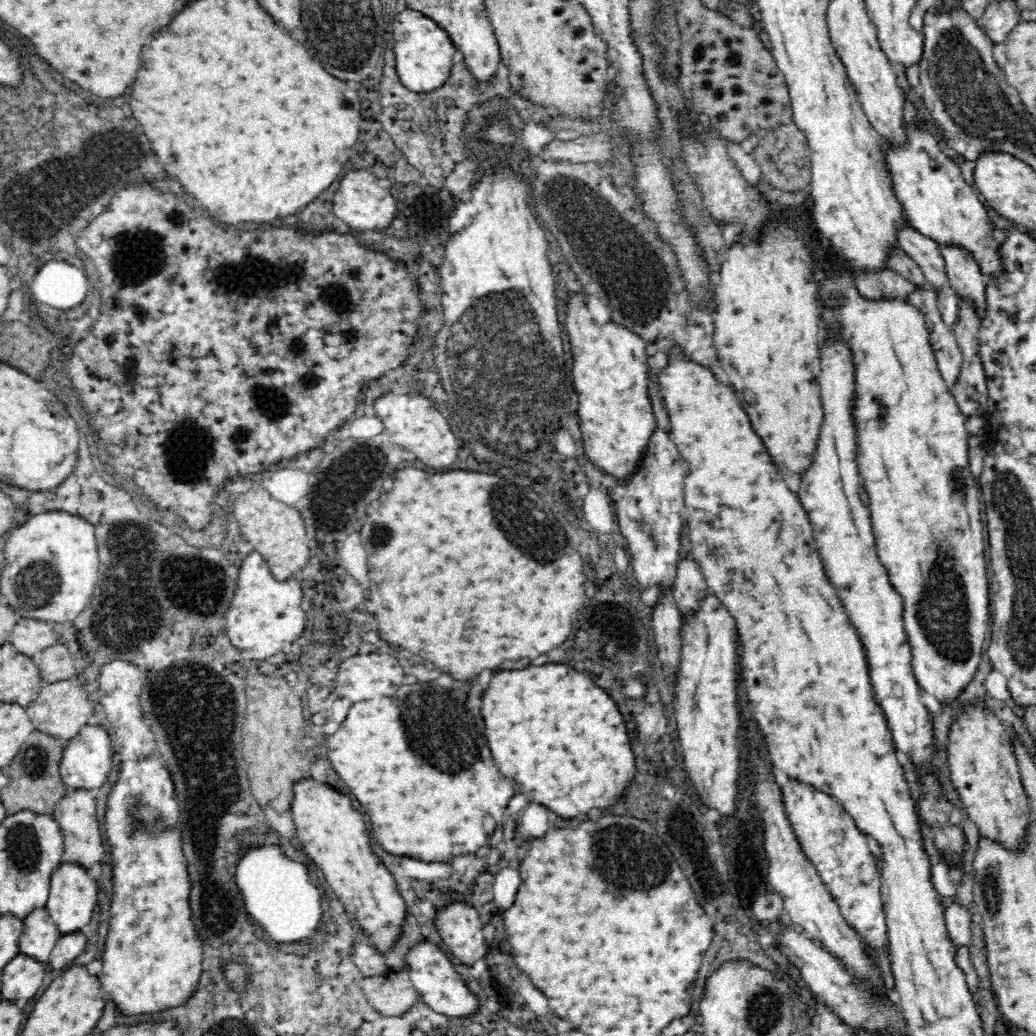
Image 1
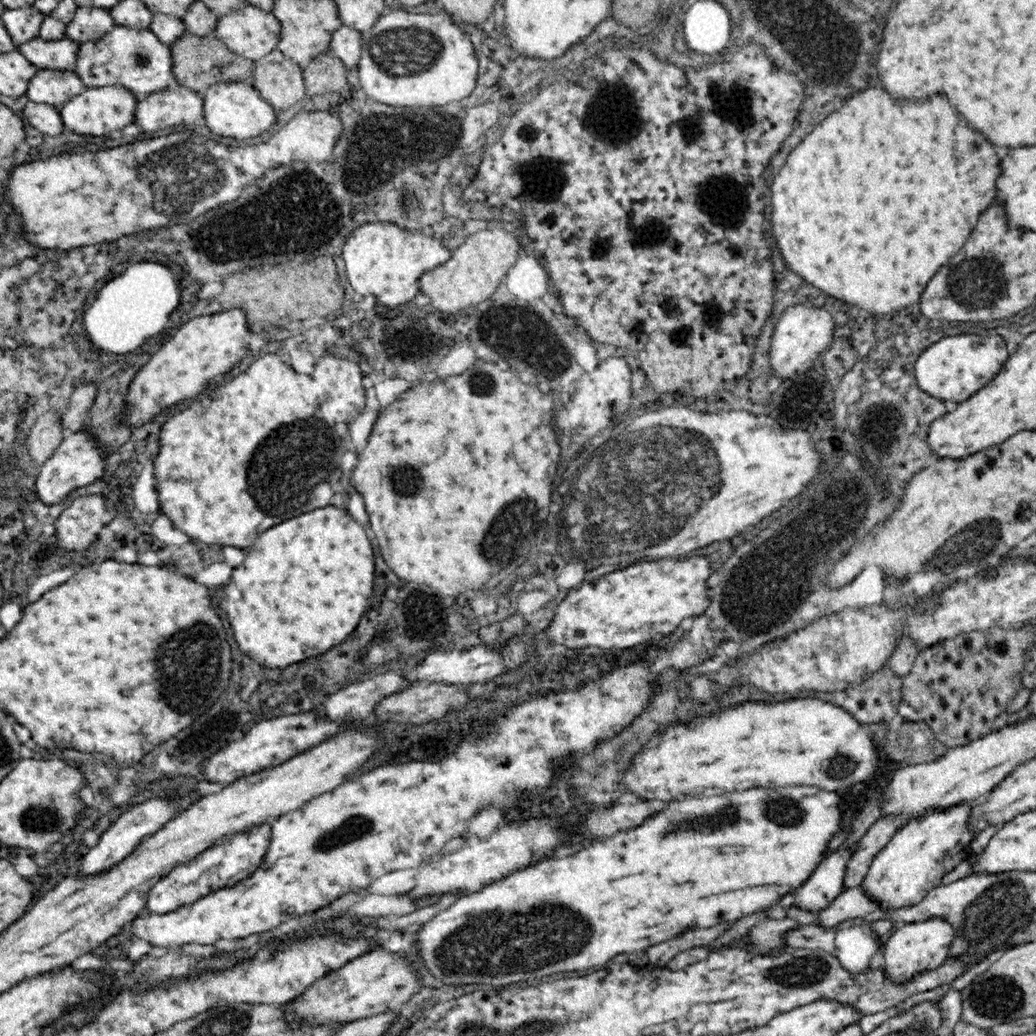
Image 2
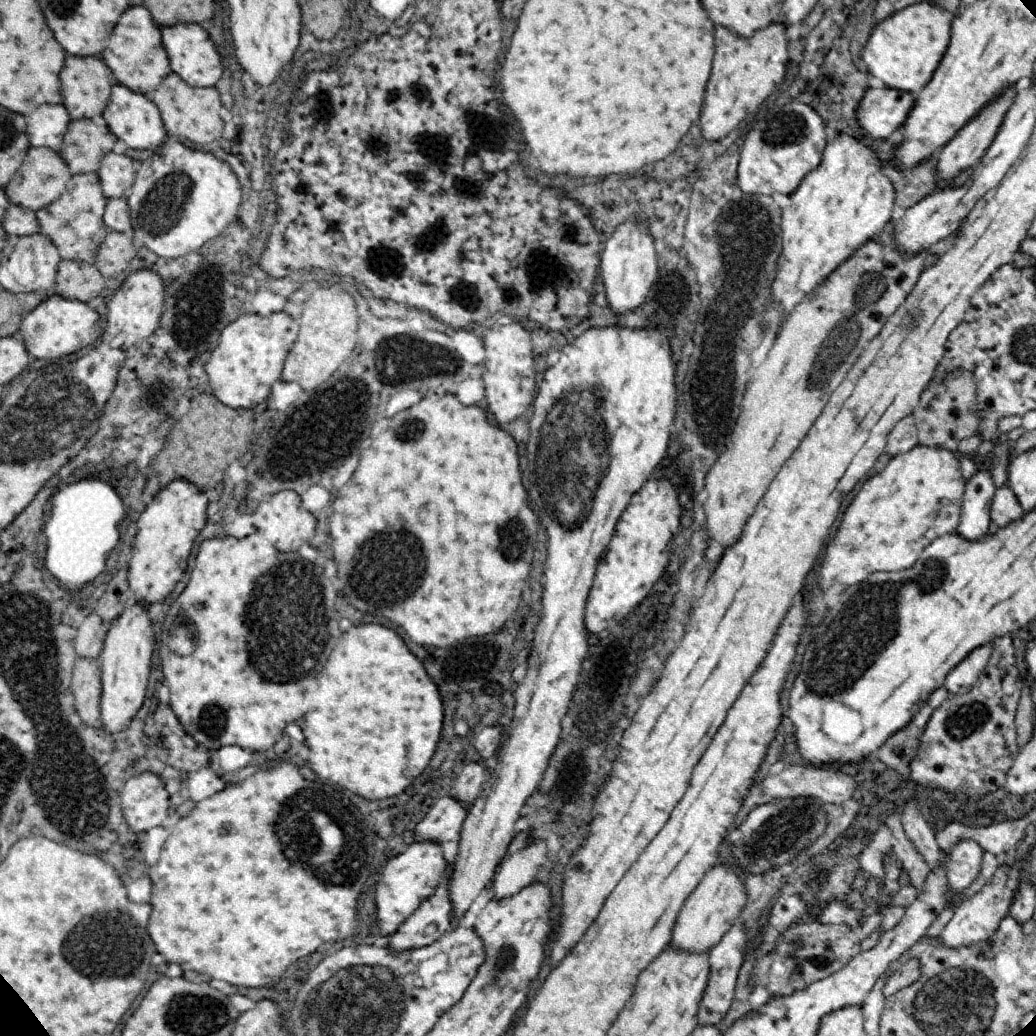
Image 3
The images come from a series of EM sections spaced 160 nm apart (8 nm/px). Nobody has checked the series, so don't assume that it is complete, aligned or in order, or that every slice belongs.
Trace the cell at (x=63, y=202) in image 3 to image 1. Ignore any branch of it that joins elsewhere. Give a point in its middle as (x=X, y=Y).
(x=8, y=677)

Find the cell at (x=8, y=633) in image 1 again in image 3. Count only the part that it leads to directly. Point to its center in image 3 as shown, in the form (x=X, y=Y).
(x=117, y=174)

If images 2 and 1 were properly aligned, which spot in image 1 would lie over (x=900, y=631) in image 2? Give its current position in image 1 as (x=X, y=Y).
(x=675, y=152)

